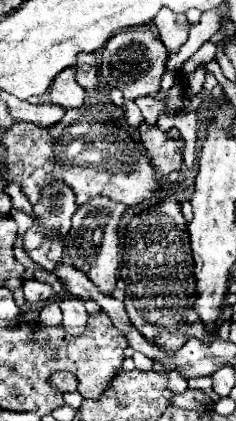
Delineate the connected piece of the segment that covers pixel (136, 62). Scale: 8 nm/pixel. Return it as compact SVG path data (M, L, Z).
M128 28L128 32L118 32L108 40L102 48L100 76L112 86L120 88L124 98L134 100L138 96L150 96L160 90L160 78L164 74L164 62L168 58L168 50L160 44L160 38L152 32L152 28Z

